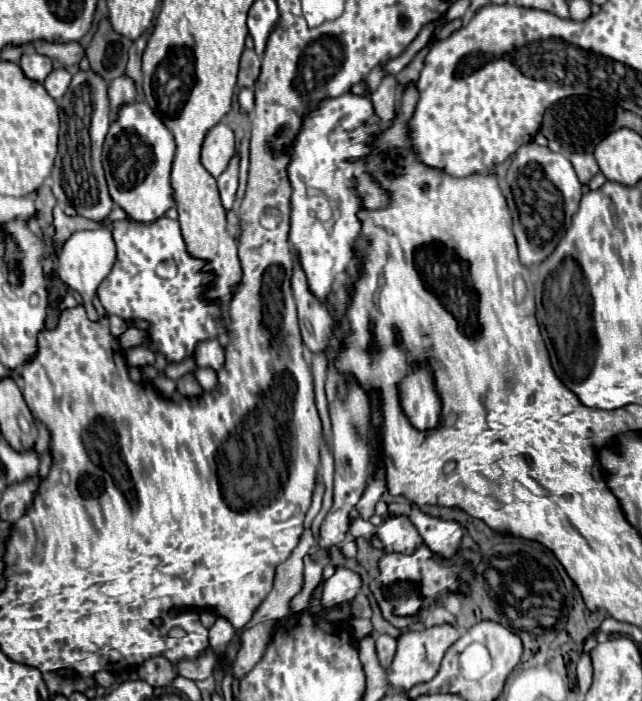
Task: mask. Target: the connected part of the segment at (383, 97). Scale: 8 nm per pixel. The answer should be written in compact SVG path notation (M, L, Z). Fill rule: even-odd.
M392 75L384 77L380 87L370 95L370 101L372 101L374 113L378 115L378 119L388 127L396 111L396 81Z

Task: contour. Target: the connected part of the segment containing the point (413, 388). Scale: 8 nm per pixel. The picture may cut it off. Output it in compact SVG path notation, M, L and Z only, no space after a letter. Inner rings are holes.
M414 369L414 375L406 377L400 383L402 407L412 421L412 425L420 431L434 429L440 417L440 397L436 397L432 385L432 373L428 369Z

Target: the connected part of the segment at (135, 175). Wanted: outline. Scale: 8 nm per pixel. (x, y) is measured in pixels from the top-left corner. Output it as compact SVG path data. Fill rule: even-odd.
M134 101L118 109L118 117L110 123L104 141L102 163L110 197L132 219L148 223L162 217L170 207L174 207L174 191L170 185L174 151L174 137L152 107L148 107L144 101Z

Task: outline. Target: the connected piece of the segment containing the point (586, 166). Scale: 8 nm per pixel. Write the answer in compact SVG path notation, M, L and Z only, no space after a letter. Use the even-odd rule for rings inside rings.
M572 153L570 161L572 161L572 167L574 167L582 185L586 185L590 181L590 177L600 171L592 153Z

